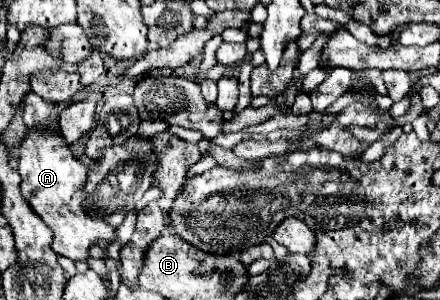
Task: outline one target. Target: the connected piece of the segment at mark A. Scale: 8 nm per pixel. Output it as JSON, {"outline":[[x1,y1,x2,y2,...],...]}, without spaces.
{"outline":[[38,124,26,130,20,142,18,154,18,174,22,176,22,196,32,206,32,210,54,230,52,250,56,254,68,256,70,260,86,262,88,248,98,244,98,238,112,242,116,232,104,220,96,222,86,214,86,194,82,192,86,180,86,166,80,164,68,144,64,142,58,126,54,124]]}

